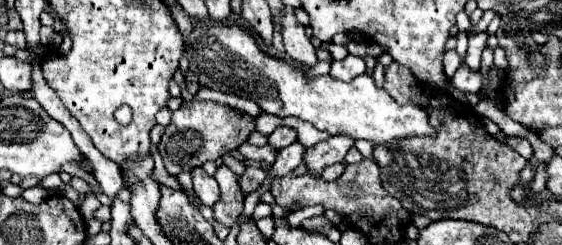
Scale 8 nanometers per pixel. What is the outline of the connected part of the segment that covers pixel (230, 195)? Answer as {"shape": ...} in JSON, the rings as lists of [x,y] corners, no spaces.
{"shape":[[[225,164],[217,168],[215,180],[219,182],[221,196],[219,196],[219,202],[215,202],[213,216],[225,228],[233,228],[237,224],[237,216],[243,212],[243,198],[245,196],[237,184],[237,176]]]}

